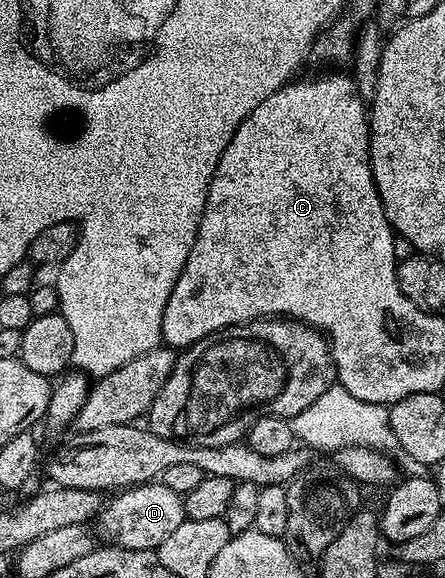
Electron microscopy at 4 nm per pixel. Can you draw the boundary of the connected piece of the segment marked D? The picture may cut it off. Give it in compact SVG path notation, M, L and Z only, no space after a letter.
M159 482L137 484L134 488L117 491L105 503L98 517L98 525L104 531L109 545L126 550L154 550L173 530L178 530L186 519L184 498L170 486Z

